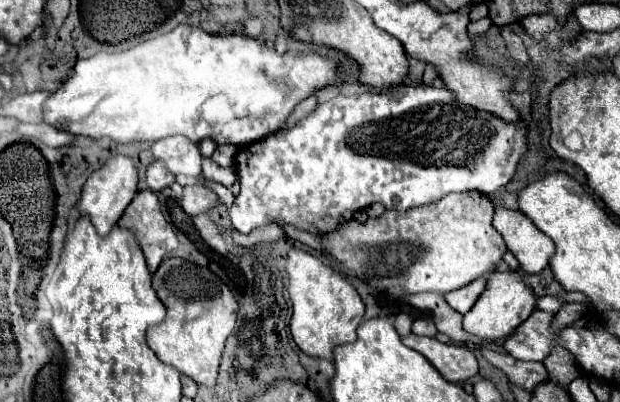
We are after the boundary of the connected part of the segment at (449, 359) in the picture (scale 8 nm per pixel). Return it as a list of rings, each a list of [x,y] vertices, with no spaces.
[[[407,335],[401,337],[403,345],[409,349],[419,351],[425,355],[433,367],[453,383],[463,383],[477,375],[477,359],[473,351],[469,351],[465,345],[451,345],[451,343],[439,343],[435,337],[419,337],[419,335]]]

